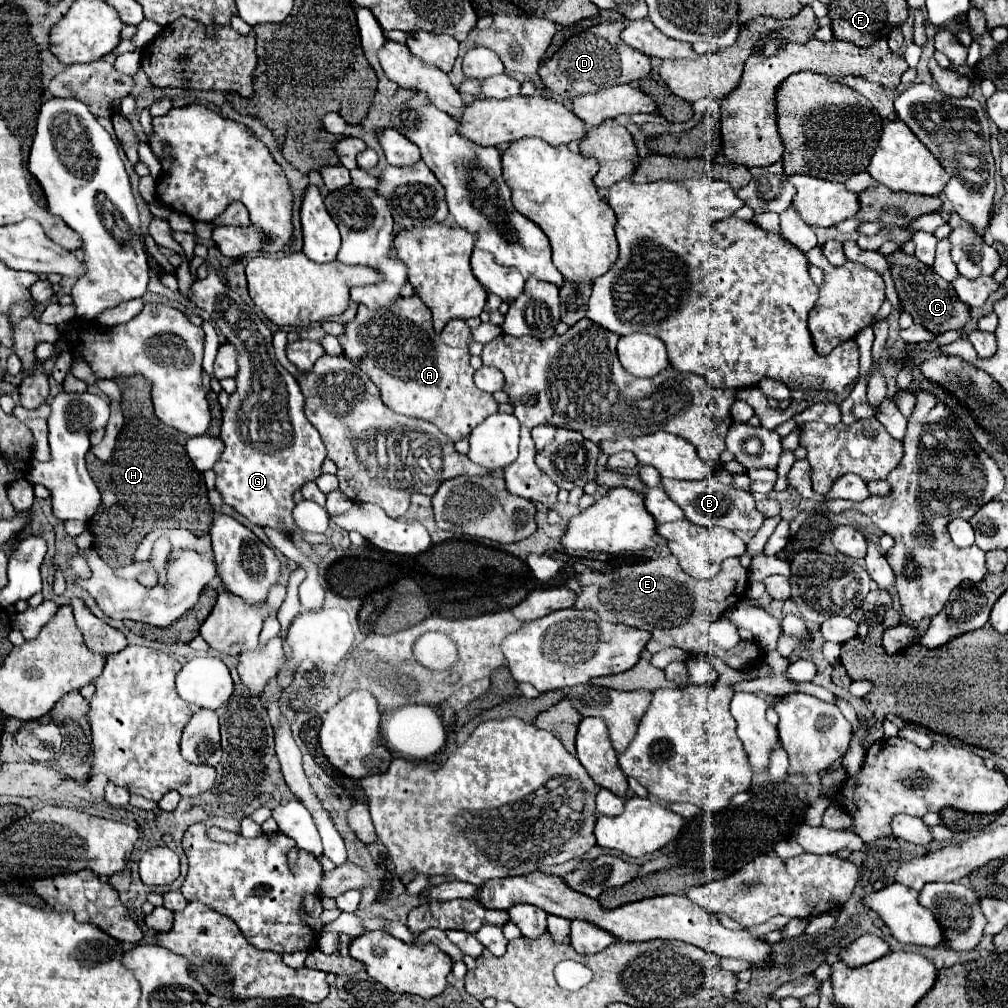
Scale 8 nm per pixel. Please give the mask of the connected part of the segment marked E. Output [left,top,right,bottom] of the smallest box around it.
[574,556,758,668]

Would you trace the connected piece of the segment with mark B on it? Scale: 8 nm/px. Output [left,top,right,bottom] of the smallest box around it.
[662,478,764,532]

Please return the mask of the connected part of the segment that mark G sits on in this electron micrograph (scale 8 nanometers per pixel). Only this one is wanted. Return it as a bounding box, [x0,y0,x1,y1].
[190,263,326,564]

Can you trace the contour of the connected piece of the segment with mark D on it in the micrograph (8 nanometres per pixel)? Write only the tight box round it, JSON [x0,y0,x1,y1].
[538,22,650,98]

